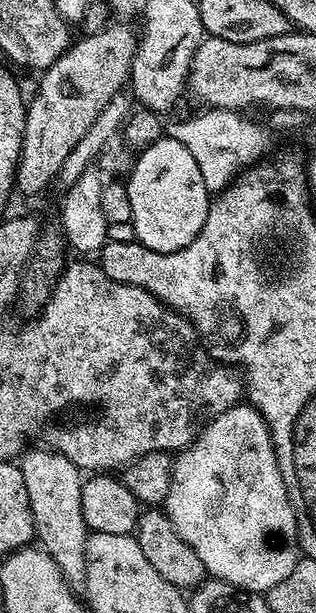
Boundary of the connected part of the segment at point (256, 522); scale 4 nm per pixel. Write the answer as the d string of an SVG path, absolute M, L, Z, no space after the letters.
M247 402L215 416L200 429L195 442L173 459L172 485L162 508L174 530L202 558L204 571L213 580L225 580L248 592L266 594L294 570L298 559L294 506L278 466L272 431L257 408Z

